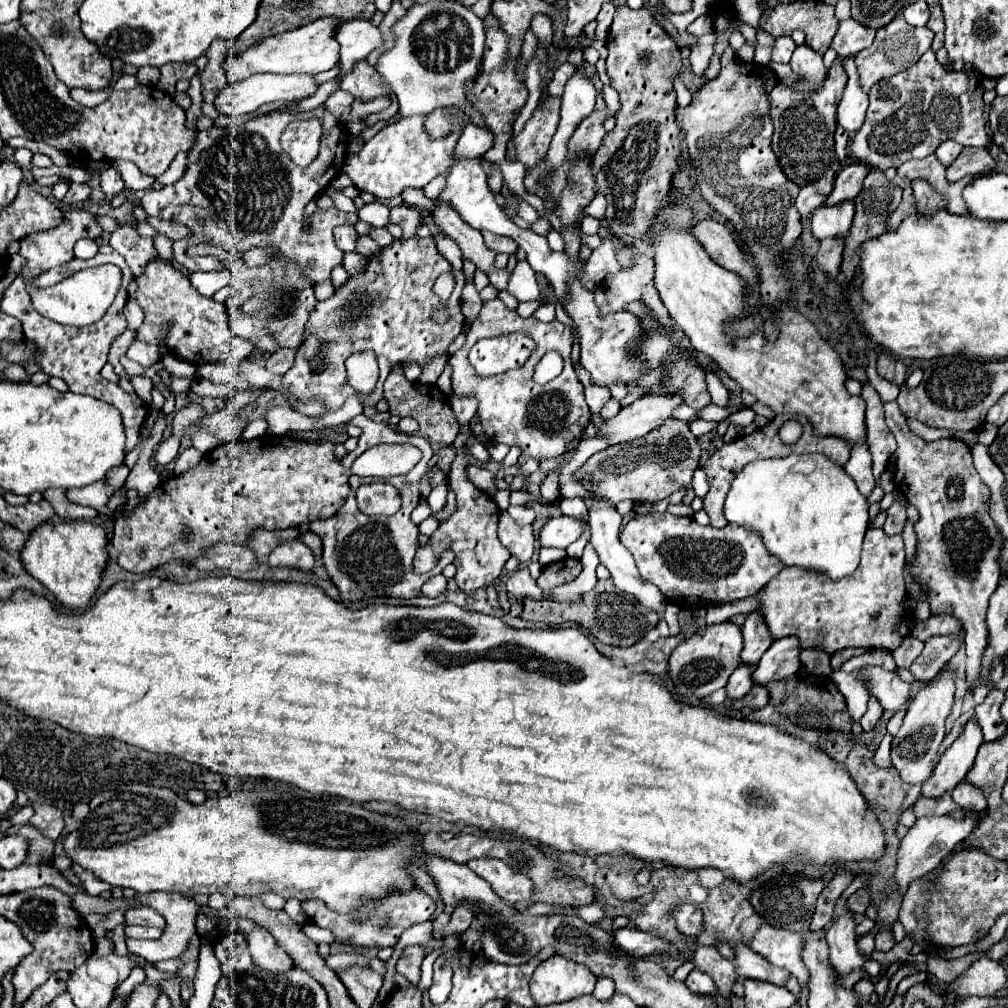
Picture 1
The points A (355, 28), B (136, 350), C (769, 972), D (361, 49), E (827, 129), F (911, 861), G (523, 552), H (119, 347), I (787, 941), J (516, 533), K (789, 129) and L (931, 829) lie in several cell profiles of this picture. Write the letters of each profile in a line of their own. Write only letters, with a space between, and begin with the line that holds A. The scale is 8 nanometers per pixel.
A D
B
C
E K
F L
G J
H
I

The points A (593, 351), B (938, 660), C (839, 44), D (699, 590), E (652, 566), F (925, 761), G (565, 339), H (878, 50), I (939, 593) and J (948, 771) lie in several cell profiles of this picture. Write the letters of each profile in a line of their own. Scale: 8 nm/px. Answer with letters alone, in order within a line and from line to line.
A
B
C
D E
F
G
H
I
J

